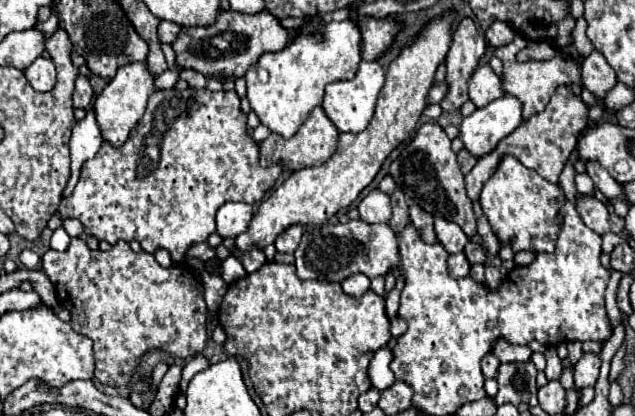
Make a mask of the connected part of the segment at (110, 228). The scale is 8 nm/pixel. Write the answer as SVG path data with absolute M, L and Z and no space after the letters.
M157 89L127 141L121 147L103 141L97 155L83 163L79 183L71 197L61 199L59 213L63 219L79 219L85 235L93 235L97 241L111 245L121 239L127 243L137 241L145 253L153 255L157 249L167 249L173 263L183 263L185 253L195 243L207 241L215 233L211 223L225 201L245 201L249 205L261 201L273 189L281 171L281 163L269 167L259 165L259 143L247 131L247 113L241 111L241 99L235 89Z

